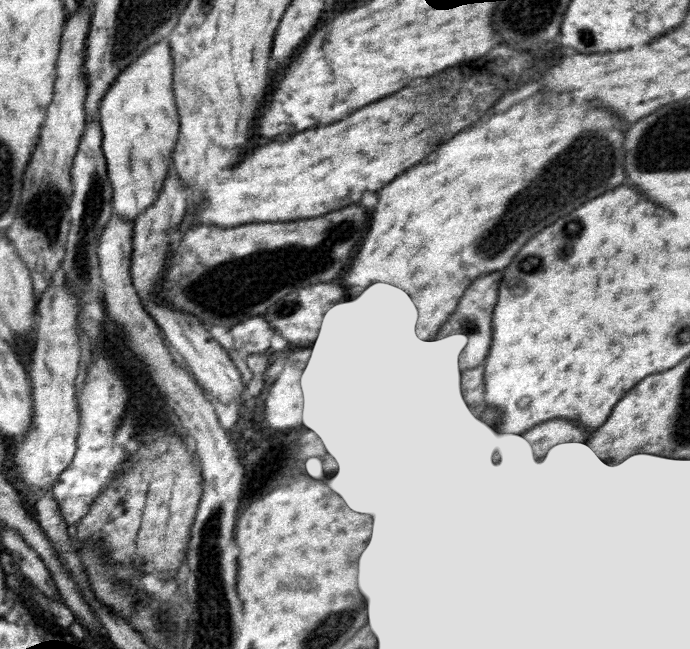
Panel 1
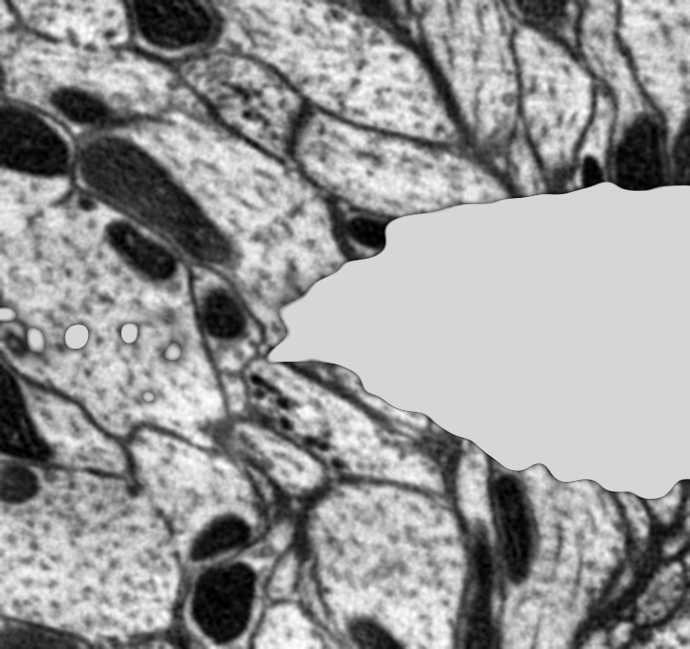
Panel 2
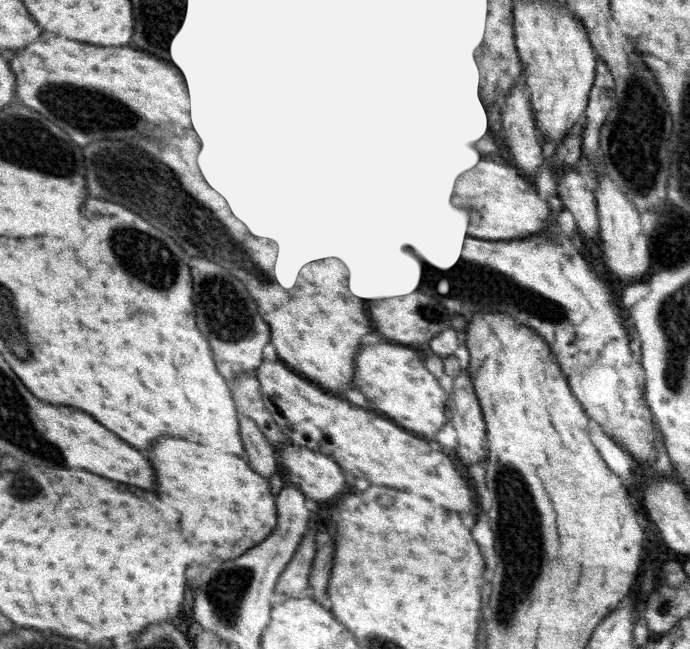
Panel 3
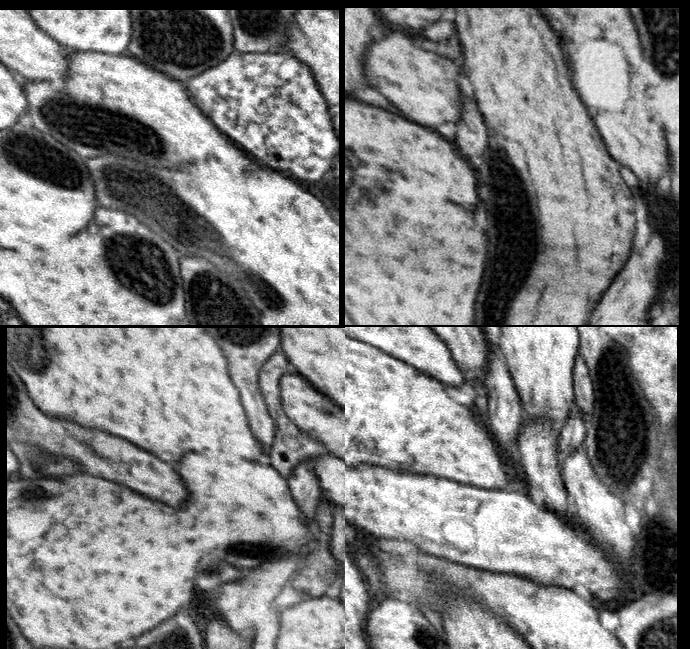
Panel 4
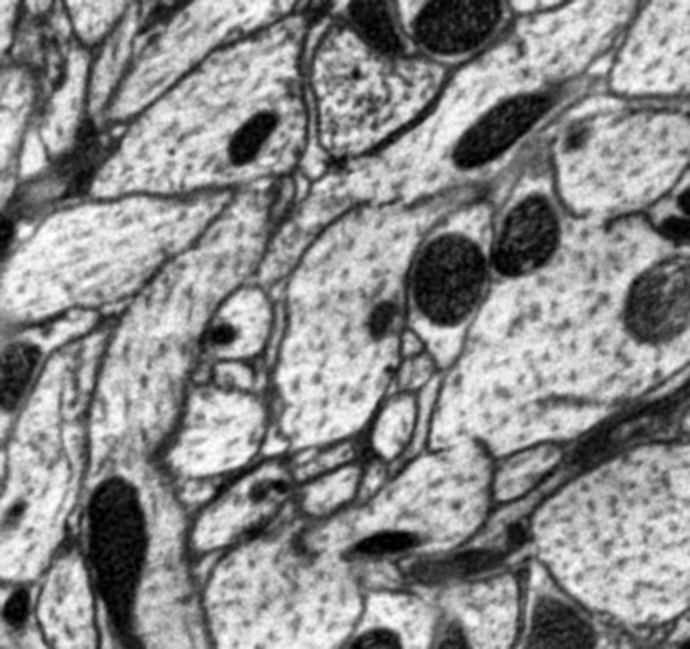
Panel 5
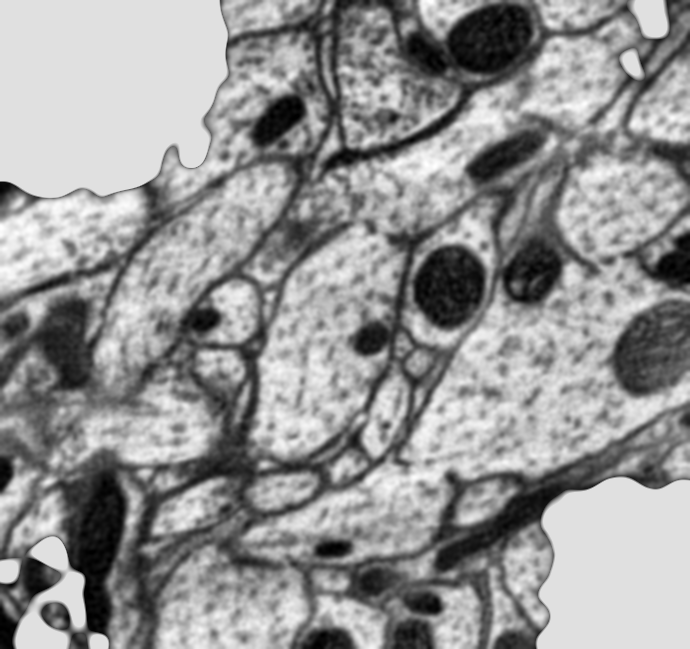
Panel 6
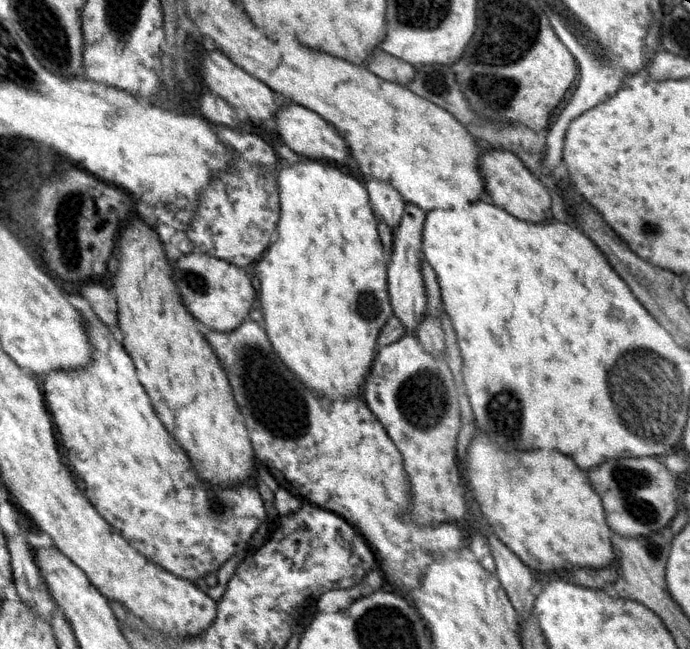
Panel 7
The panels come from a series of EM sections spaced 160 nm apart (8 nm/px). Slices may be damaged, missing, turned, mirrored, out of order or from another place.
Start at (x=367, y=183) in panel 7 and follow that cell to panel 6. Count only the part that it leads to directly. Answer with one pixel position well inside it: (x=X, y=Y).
(x=345, y=470)

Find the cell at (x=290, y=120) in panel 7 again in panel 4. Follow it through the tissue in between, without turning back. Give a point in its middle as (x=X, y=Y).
(x=339, y=482)

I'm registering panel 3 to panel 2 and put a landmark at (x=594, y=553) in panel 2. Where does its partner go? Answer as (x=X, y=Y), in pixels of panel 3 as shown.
(x=594, y=553)

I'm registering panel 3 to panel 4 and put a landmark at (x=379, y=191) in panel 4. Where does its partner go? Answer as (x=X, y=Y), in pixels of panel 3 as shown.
(x=391, y=508)

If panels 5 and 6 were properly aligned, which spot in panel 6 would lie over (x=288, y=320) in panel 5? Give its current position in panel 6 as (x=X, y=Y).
(x=289, y=313)

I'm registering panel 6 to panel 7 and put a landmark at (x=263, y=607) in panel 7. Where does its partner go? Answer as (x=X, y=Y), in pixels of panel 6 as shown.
(x=358, y=31)

